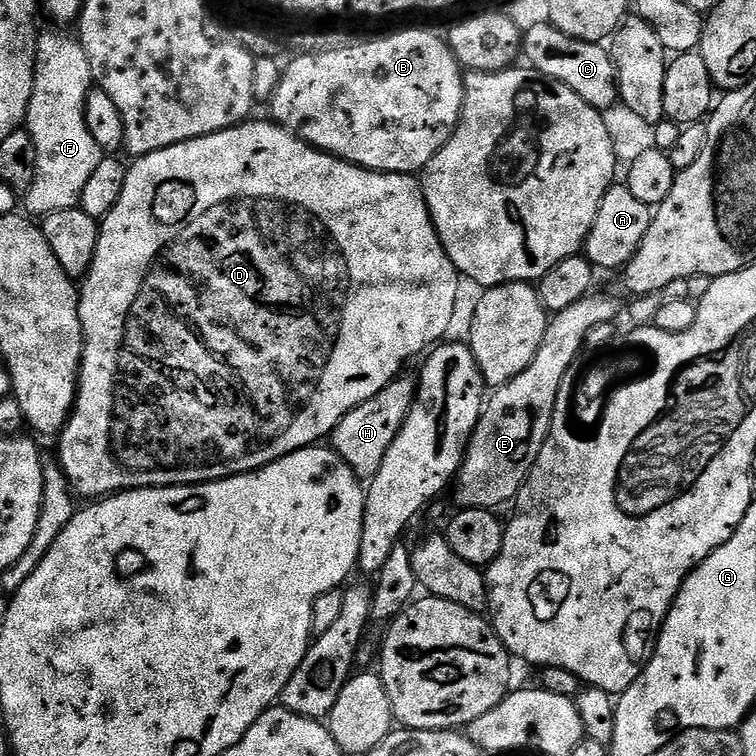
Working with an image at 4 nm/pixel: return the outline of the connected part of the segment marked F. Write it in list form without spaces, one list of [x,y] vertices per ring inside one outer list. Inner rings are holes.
[[[41,31],[36,37],[34,90],[30,94],[26,121],[26,130],[32,135],[36,151],[36,173],[30,190],[22,196],[23,211],[32,218],[43,218],[58,210],[70,210],[77,207],[87,180],[94,175],[98,162],[106,155],[98,146],[98,142],[94,142],[90,130],[86,130],[86,98],[94,87],[90,58],[86,58],[86,50],[82,50],[80,41],[75,35],[67,36],[64,33],[67,31],[56,31],[60,32]]]

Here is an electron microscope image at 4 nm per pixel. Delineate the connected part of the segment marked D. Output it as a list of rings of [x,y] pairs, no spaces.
[[[249,119],[243,124],[235,124],[221,132],[215,132],[202,138],[194,138],[186,142],[178,142],[166,150],[154,150],[154,154],[137,156],[127,165],[126,186],[122,186],[122,198],[99,221],[100,237],[98,246],[94,250],[92,265],[88,275],[82,281],[80,294],[80,321],[84,331],[84,349],[80,363],[80,380],[76,384],[76,404],[72,407],[63,432],[59,433],[60,457],[58,463],[64,472],[64,479],[68,481],[71,491],[77,497],[107,498],[118,492],[126,492],[133,488],[170,488],[182,484],[207,484],[209,480],[225,480],[228,476],[240,476],[243,472],[256,472],[266,467],[270,462],[282,458],[291,452],[303,448],[319,445],[323,438],[331,437],[332,432],[342,422],[350,410],[362,406],[362,402],[370,402],[374,394],[378,394],[397,376],[405,371],[404,363],[412,360],[416,355],[427,353],[433,346],[441,343],[456,316],[456,299],[460,296],[462,277],[456,271],[454,262],[446,254],[444,244],[438,238],[436,227],[432,225],[432,215],[426,206],[424,189],[421,181],[415,175],[407,172],[371,172],[368,168],[359,168],[356,164],[347,164],[345,160],[331,156],[321,148],[315,148],[304,140],[298,139],[293,132],[271,119]]]

